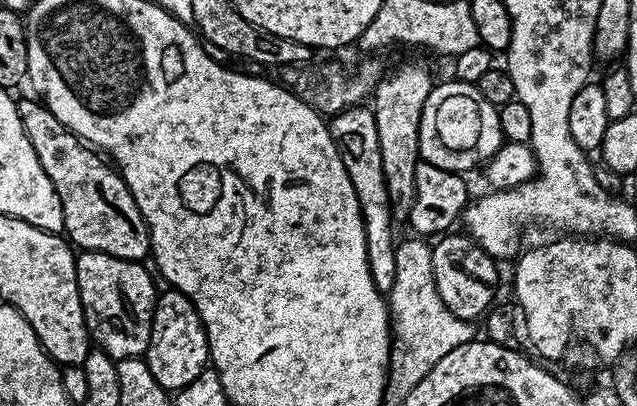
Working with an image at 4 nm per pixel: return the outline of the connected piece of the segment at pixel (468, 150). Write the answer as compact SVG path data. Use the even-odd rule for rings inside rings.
M460 81L452 82L438 82L423 105L423 117L419 121L420 158L431 165L439 165L439 169L466 173L465 171L473 171L477 166L478 170L482 165L488 163L491 156L501 147L503 136L497 116L498 108L493 107L491 101L487 101L487 97L483 97L483 93L479 93L477 85Z

